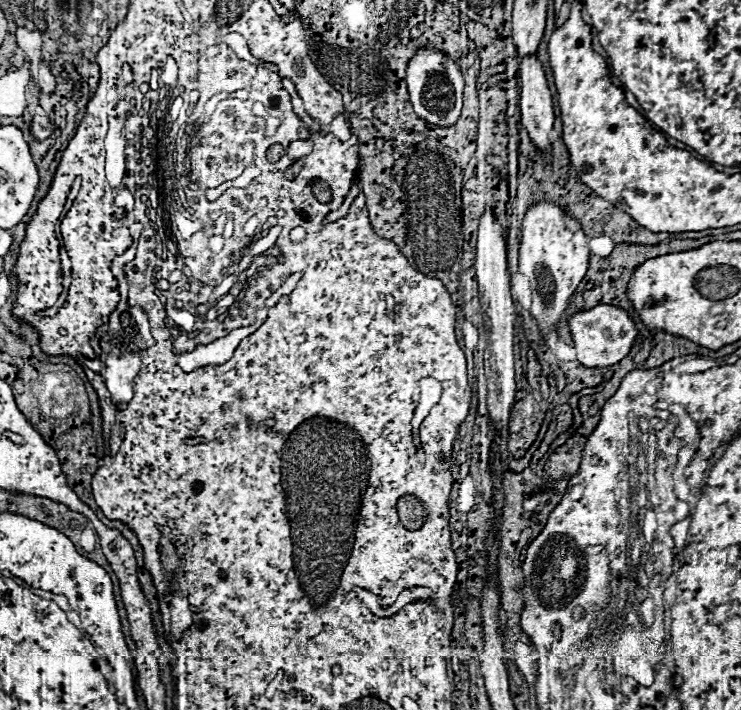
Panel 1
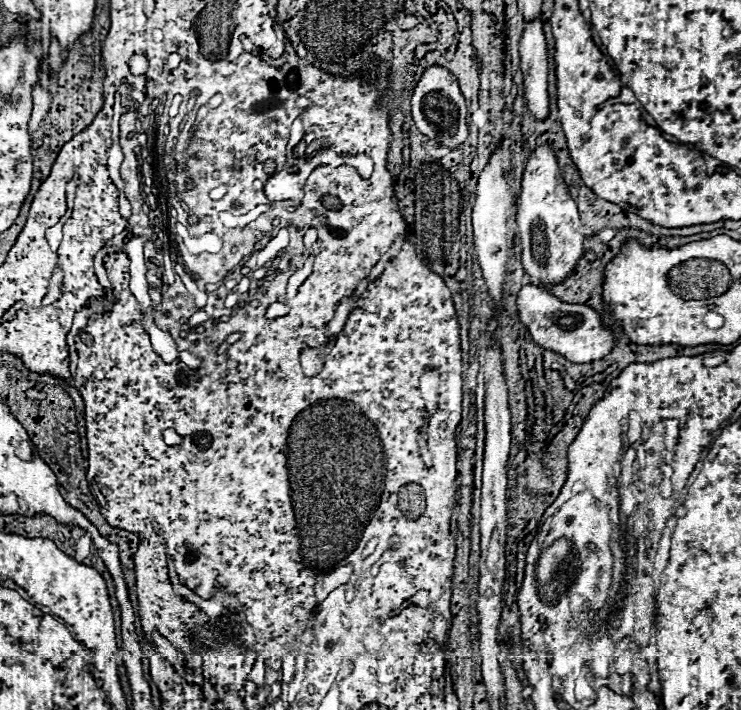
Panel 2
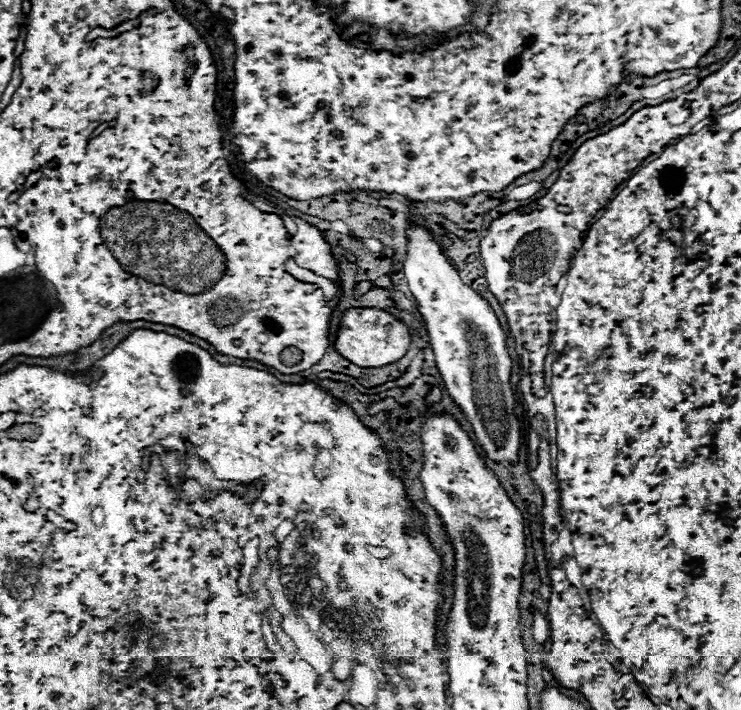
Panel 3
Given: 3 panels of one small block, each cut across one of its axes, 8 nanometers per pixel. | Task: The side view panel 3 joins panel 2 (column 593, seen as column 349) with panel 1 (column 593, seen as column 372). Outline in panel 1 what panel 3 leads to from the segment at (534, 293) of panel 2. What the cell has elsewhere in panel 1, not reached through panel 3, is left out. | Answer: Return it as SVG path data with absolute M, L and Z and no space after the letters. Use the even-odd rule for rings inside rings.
M600 304L586 312L574 314L568 320L568 326L570 326L572 338L574 338L574 348L578 350L578 362L586 368L618 364L630 352L630 348L638 336L638 328L636 328L634 320L628 316L628 312L624 308L610 306L610 304Z

